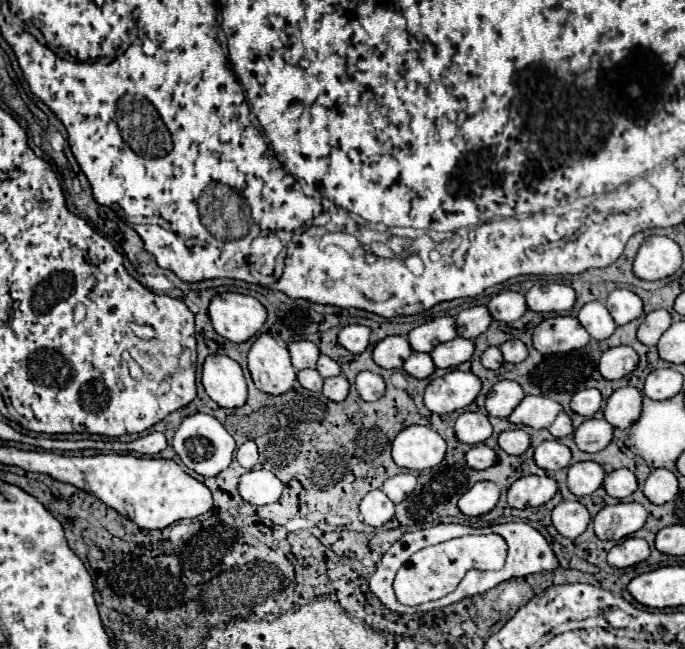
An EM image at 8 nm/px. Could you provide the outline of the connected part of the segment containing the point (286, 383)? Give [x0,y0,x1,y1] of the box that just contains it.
[249,333,297,395]

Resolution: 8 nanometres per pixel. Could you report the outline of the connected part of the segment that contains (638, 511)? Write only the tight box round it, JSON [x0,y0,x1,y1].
[593,503,647,541]

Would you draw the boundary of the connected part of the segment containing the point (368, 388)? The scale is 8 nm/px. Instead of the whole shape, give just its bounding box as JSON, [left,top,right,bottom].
[357,371,383,401]

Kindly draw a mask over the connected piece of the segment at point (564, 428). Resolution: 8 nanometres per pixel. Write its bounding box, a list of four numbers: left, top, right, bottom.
[549,411,573,439]

